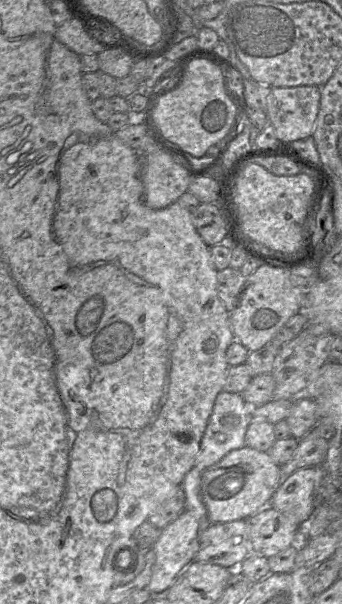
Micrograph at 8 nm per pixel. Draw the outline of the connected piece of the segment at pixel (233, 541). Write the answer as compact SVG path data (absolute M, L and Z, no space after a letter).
M246 520L211 524L199 536L197 562L238 568L251 554L251 539Z

